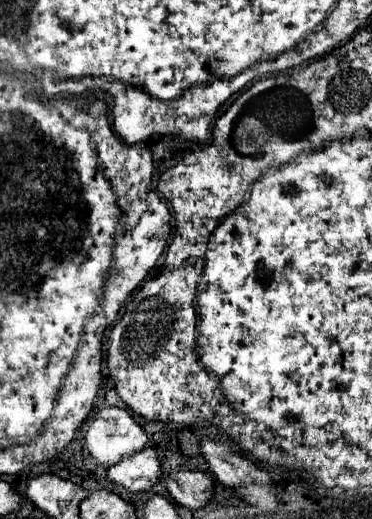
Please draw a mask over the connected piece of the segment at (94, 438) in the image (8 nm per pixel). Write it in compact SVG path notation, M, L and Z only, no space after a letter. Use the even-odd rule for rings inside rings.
M103 408L87 430L89 454L101 466L111 466L119 458L147 448L145 430L133 420L125 408Z

